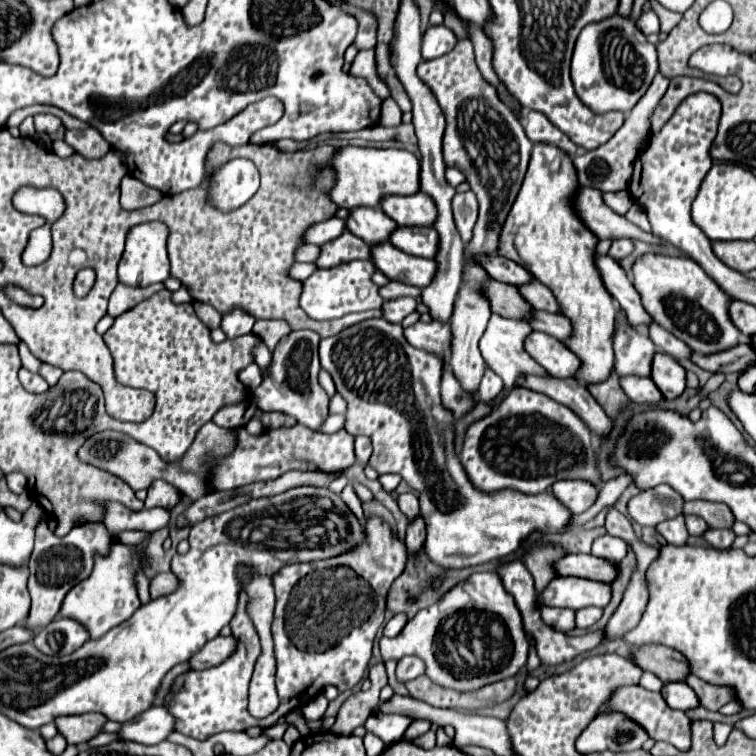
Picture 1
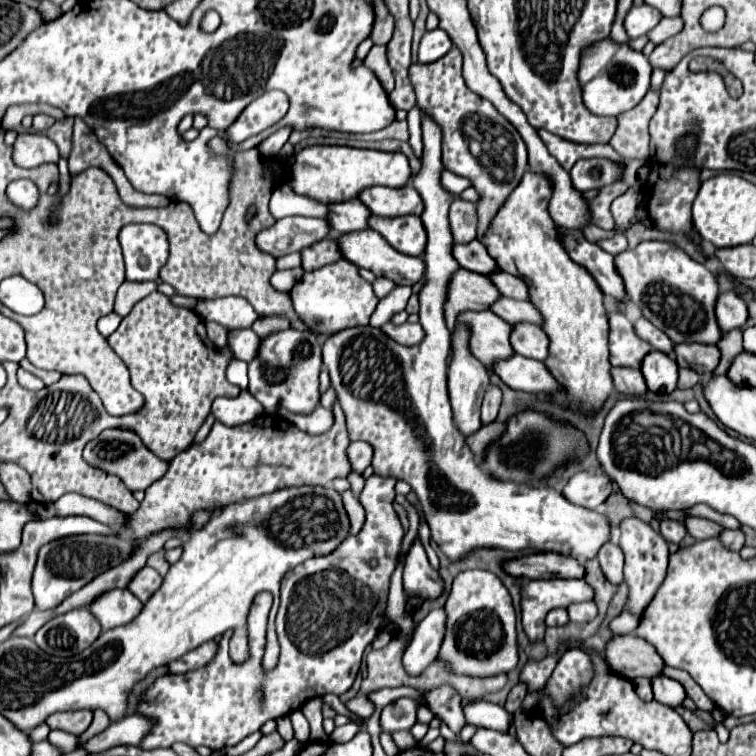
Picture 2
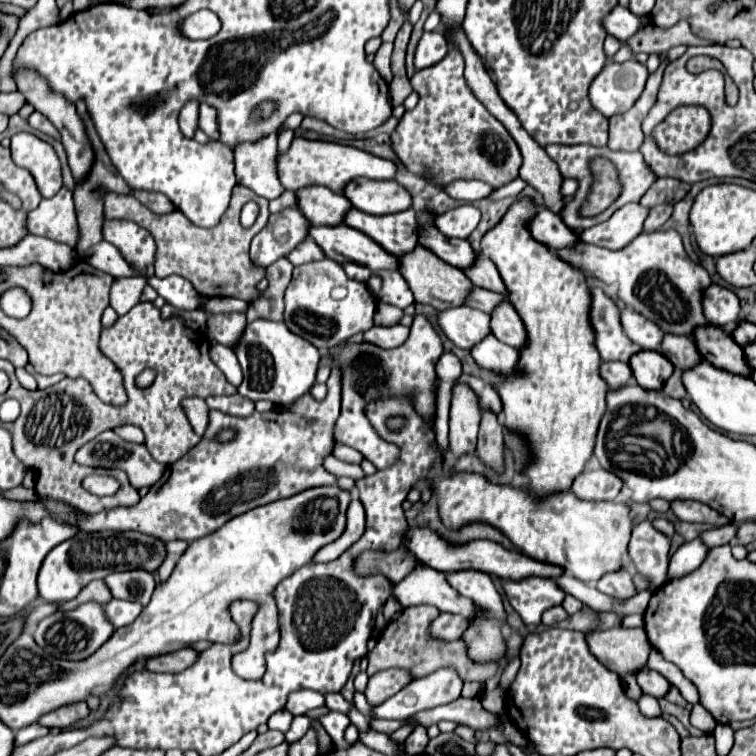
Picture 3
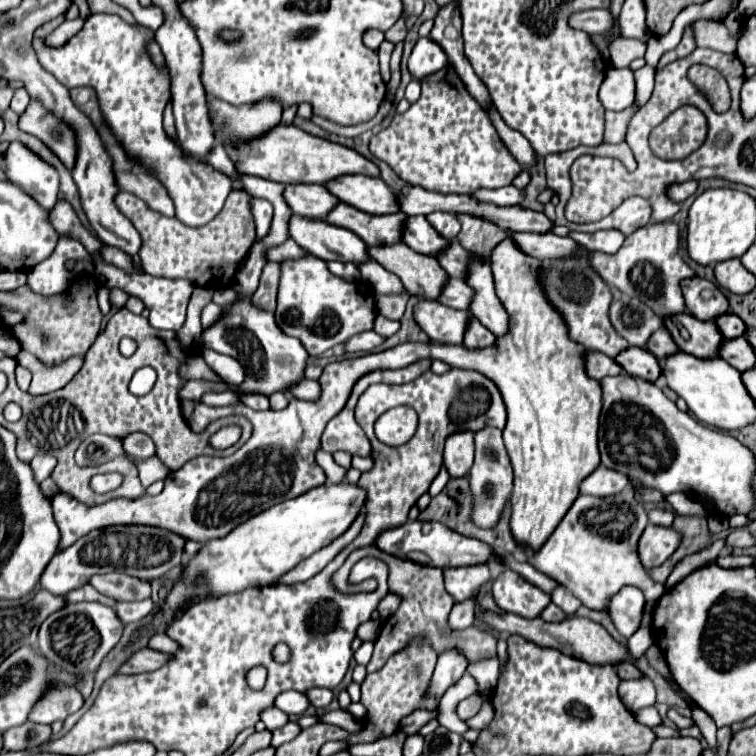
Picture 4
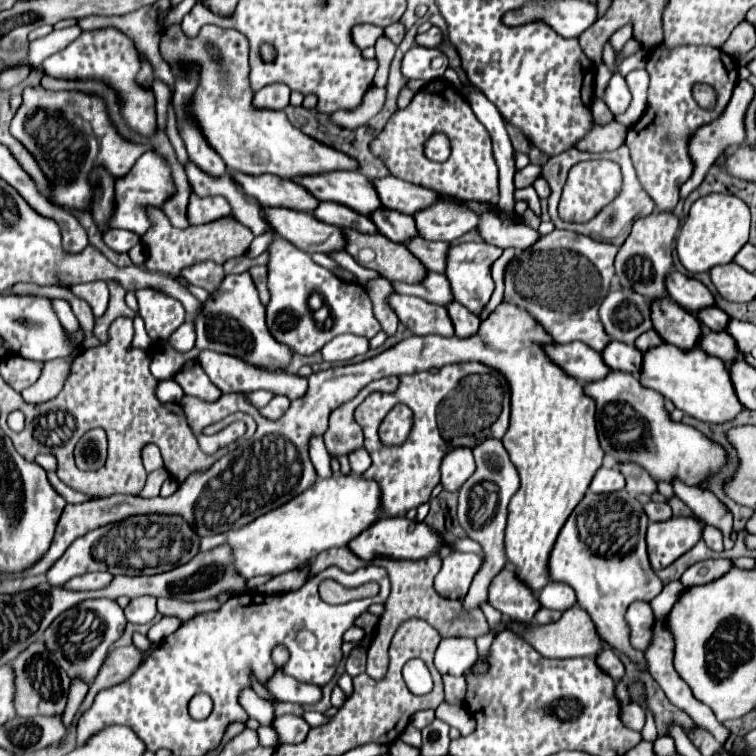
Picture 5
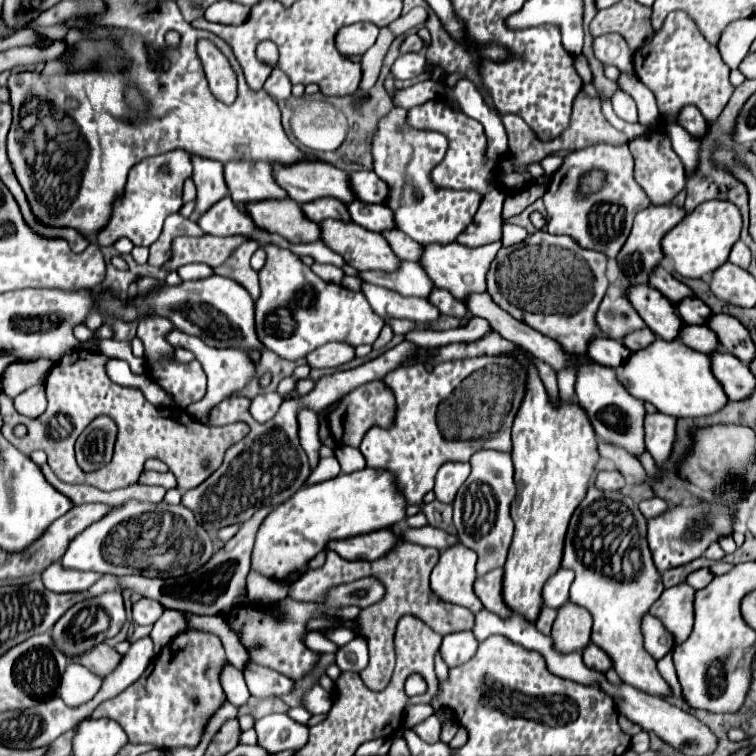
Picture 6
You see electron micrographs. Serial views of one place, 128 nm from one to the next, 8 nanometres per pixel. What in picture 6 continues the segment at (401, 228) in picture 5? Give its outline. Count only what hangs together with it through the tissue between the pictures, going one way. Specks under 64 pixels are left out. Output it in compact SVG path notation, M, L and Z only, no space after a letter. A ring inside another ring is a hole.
M354 200L348 204L348 212L352 216L352 222L372 232L382 234L386 228L396 228L396 222L392 220L392 210L384 208L382 204L364 204L362 200Z

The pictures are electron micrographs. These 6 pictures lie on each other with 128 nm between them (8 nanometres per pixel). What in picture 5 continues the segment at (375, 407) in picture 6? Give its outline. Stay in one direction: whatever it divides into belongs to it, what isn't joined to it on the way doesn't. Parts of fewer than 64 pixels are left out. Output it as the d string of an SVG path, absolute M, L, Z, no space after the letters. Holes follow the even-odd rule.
M398 376L392 378L382 378L382 380L374 380L370 382L366 388L362 388L358 392L356 398L352 398L350 402L342 404L338 410L334 410L330 414L330 426L324 434L324 444L326 450L332 456L348 456L350 452L358 450L364 446L364 436L360 426L354 422L354 408L372 392L372 390L396 390L396 386L400 384ZM404 404L396 405L380 424L380 440L386 446L400 446L412 430L413 412Z

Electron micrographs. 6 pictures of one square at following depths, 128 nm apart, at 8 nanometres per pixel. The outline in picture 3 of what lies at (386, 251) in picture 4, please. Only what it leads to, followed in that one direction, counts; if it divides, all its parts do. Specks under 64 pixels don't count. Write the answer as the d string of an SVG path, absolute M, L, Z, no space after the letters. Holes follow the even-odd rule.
M420 246L400 256L400 274L404 276L404 280L408 280L408 286L414 292L414 300L432 306L438 312L444 312L454 306L464 306L464 300L472 294L472 282L468 280L468 276L464 276L460 268L444 264L444 260L440 260L434 252L428 252Z

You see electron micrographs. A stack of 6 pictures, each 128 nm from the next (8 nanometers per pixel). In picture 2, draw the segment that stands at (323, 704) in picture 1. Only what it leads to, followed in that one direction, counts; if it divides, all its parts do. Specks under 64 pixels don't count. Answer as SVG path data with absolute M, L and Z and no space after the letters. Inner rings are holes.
M310 700L308 704L304 704L302 714L308 718L310 722L310 740L328 740L328 736L322 730L322 700Z

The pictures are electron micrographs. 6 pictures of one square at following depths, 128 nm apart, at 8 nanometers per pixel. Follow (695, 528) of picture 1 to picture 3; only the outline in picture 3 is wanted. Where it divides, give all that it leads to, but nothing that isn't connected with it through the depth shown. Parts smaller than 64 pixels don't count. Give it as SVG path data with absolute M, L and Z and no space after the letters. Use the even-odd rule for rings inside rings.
M728 524L728 526L720 526L720 528L712 528L712 530L706 530L700 534L700 540L712 548L712 546L720 546L720 544L726 544L726 542L732 542L734 536L736 536L736 524Z

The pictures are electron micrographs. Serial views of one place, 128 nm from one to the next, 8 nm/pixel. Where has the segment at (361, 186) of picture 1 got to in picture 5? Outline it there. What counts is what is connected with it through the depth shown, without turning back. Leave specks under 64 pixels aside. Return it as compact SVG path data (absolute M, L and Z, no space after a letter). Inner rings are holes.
M170 26L164 30L162 40L160 40L160 52L164 60L174 66L176 62L196 62L202 66L202 78L200 86L190 102L190 112L196 116L202 134L206 136L208 144L222 156L226 166L236 172L244 174L274 174L292 180L294 176L310 176L310 174L324 174L324 172L334 172L334 170L356 170L356 160L352 160L348 154L322 144L310 136L306 136L302 130L290 124L286 114L282 110L268 112L268 110L256 110L252 106L252 96L254 92L250 90L248 84L248 38L234 30L234 28L220 28L220 26L206 26L196 38L186 38L180 26ZM208 46L218 48L218 58L214 58L208 50Z

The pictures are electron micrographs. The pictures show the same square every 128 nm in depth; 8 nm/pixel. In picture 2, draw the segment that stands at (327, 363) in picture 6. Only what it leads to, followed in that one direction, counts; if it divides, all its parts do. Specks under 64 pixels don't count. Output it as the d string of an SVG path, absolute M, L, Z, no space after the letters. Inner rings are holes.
M392 322L384 324L382 326L382 332L386 332L392 340L404 344L404 346L414 346L414 344L420 344L420 340L424 338L424 330L420 328L420 324L402 324L402 326L396 326Z

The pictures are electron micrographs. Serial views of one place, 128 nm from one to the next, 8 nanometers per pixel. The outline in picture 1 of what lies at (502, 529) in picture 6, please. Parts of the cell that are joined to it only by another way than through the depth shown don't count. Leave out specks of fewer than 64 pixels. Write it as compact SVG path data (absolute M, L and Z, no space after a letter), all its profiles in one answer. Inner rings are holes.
M486 366L486 372L484 372L484 380L480 382L480 388L478 388L478 396L480 396L480 402L490 402L492 398L496 398L496 394L502 390L502 380ZM404 656L396 666L396 680L400 684L406 684L412 678L418 678L424 674L424 662L416 656Z

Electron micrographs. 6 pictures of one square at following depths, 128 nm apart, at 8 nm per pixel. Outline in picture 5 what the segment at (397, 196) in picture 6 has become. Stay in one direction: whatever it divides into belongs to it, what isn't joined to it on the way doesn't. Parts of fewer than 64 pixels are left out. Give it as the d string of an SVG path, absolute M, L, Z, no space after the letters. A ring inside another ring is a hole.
M434 134L426 142L426 156L430 160L446 160L450 156L450 144L444 134ZM438 202L414 214L418 234L424 240L452 242L478 226L478 216L450 202Z

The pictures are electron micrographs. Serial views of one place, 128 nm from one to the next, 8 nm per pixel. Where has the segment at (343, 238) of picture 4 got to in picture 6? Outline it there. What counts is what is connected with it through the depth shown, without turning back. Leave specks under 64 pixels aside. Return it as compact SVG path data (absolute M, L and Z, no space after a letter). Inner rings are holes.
M262 200L248 204L254 224L266 232L280 234L290 244L310 244L320 240L320 224L308 220L296 200ZM210 276L196 282L182 282L180 286L162 286L150 296L142 296L138 300L130 300L122 308L118 300L100 300L102 312L114 312L124 320L138 320L142 314L160 314L168 316L174 326L186 334L202 338L204 344L212 348L238 348L238 350L264 350L260 338L256 336L254 324L254 300L242 284L236 280L228 280L224 276Z

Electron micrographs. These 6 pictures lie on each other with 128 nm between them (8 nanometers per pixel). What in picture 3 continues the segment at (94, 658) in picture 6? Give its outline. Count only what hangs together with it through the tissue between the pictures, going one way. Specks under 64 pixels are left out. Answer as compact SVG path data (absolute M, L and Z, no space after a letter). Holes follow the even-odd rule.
M182 648L182 650L176 650L172 654L164 654L164 656L156 656L156 658L150 658L148 660L148 670L150 672L182 672L186 670L188 666L192 666L196 662L196 656L200 652L196 652L194 648Z

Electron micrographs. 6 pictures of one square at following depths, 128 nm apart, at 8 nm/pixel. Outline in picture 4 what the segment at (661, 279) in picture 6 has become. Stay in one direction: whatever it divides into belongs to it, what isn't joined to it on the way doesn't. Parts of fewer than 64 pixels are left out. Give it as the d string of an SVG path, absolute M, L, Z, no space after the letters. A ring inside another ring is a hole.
M688 278L682 282L682 292L686 308L698 320L716 320L722 314L728 314L728 298L720 288L702 278Z

